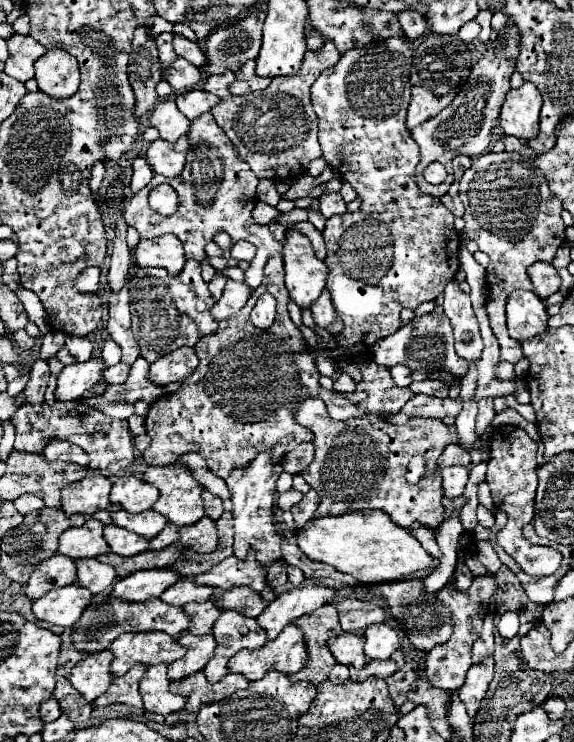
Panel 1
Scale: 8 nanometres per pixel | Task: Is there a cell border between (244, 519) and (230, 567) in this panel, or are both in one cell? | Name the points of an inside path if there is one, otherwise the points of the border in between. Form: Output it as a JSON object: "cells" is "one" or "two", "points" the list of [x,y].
{"cells":"two","points":[[231,554],[237,556],[239,560],[244,560],[248,556],[248,551],[254,548],[258,563],[261,563],[262,567],[266,568]]}

